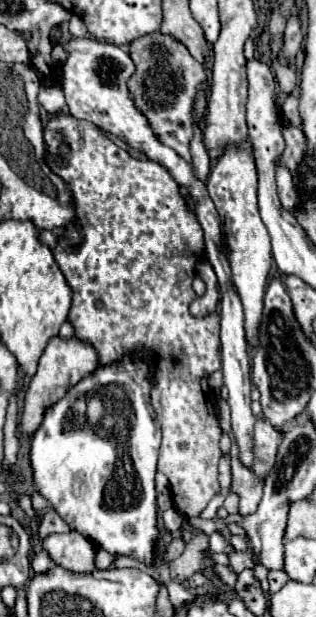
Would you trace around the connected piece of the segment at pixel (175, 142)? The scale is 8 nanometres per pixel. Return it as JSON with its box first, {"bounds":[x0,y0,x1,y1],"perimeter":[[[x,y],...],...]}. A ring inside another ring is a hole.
{"bounds":[127,33,209,163],"perimeter":[[[149,33],[129,43],[129,57],[135,63],[135,73],[129,77],[127,87],[133,95],[137,111],[141,111],[157,135],[157,139],[171,147],[179,157],[191,163],[189,143],[195,125],[195,97],[201,83],[209,81],[207,69],[191,57],[187,47],[171,35]]]}

